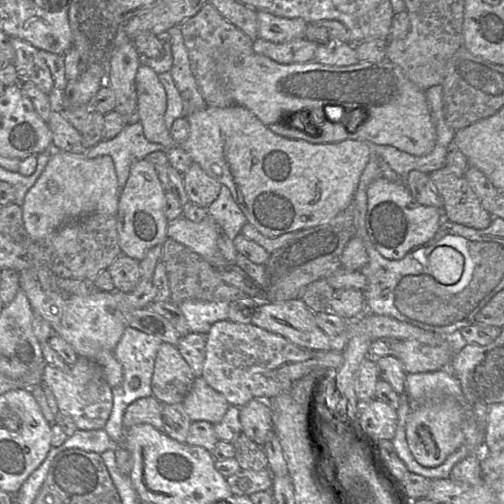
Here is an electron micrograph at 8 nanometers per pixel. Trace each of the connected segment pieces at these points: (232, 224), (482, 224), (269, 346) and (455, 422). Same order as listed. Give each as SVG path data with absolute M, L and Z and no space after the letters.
M222 185L218 197L208 206L207 212L217 226L230 238L234 239L247 219L235 200L230 190Z
M443 167L429 173L429 177L433 187L443 200L444 220L475 229L484 229L490 225L493 216L483 208L479 198L464 176L458 176L452 173L447 167Z
M226 319L215 322L207 334L201 378L221 393L230 405L241 407L253 399L272 400L309 373L327 376L328 371L334 372L342 362L342 352L310 351L253 323Z
M444 397L414 408L407 417L405 431L409 449L415 460L429 468L441 465L464 443L464 434L461 430L463 420L464 410L453 397Z

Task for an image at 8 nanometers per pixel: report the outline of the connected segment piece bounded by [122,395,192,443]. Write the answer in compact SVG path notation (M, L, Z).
M153 395L132 402L122 422L125 430L139 424L152 425L181 443L186 443L192 424L182 403L164 404Z

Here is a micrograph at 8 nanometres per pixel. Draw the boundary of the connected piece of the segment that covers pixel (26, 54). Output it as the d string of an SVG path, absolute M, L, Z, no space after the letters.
M11 37L11 43L15 50L12 64L19 82L33 82L40 90L50 94L54 88L53 78L47 64L39 56L38 49L15 37Z

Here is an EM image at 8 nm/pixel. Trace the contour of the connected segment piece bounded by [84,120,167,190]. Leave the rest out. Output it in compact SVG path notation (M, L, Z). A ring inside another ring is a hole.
M139 120L128 124L111 139L102 139L85 151L87 158L110 156L114 163L119 190L124 187L134 162L144 159L153 151L167 150L162 144L146 139Z

